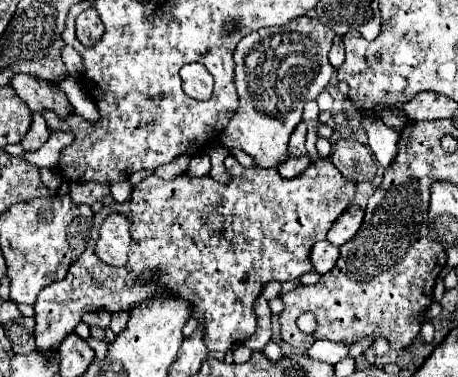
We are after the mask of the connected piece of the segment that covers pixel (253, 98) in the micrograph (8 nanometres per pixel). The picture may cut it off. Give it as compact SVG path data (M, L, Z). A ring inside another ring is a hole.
M310 16L244 36L234 52L240 104L222 132L222 144L244 150L256 168L280 168L290 156L288 140L296 124L302 122L304 104L316 100L334 74L328 62L334 36L328 26Z

